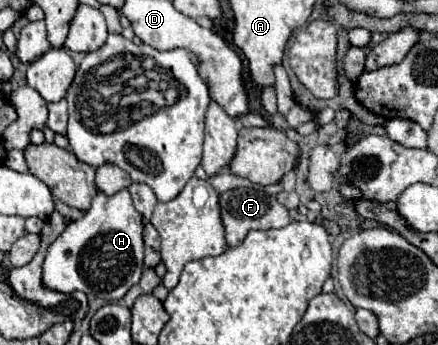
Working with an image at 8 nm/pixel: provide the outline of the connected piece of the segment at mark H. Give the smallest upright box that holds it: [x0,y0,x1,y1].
[42,189,142,301]

